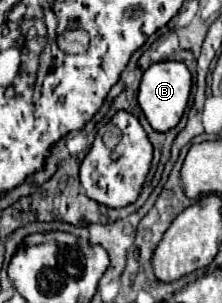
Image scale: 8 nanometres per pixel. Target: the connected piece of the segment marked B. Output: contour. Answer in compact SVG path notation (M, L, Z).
M157 62L143 72L139 88L139 106L157 132L169 132L175 128L187 108L191 94L191 72L183 62Z

